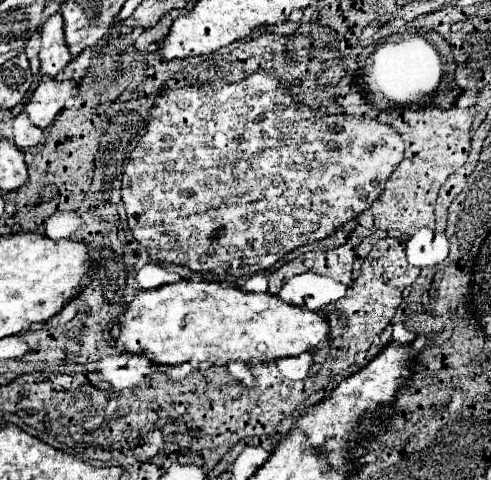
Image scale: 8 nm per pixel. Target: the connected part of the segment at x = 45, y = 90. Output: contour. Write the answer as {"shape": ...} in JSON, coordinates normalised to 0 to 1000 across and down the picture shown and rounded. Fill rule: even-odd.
{"shape":[[[90,160],[53,219],[53,235],[65,260],[94,269],[126,231],[130,215],[151,198],[151,185],[151,169],[114,169]]]}

